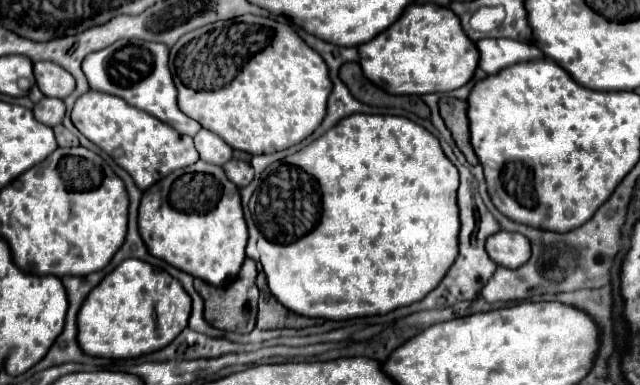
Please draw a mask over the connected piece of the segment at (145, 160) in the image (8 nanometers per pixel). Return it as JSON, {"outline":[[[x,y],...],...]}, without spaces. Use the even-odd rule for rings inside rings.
{"outline":[[[90,90],[76,100],[70,118],[78,132],[102,148],[108,156],[112,156],[114,162],[134,178],[142,192],[148,190],[154,182],[166,178],[166,174],[198,162],[198,152],[190,136],[178,134],[158,118],[152,118],[142,110],[134,110],[116,96]]]}

